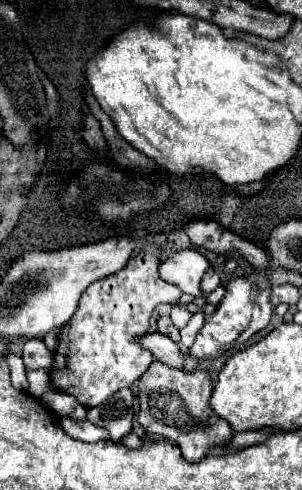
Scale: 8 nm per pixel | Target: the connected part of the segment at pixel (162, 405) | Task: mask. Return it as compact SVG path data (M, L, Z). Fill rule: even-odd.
M153 361L149 369L139 379L139 423L147 433L163 435L165 439L177 443L183 451L183 457L191 463L203 459L213 449L227 443L233 435L233 429L227 421L217 417L211 411L209 399L213 393L211 375L205 371L183 371L171 369L163 363Z

